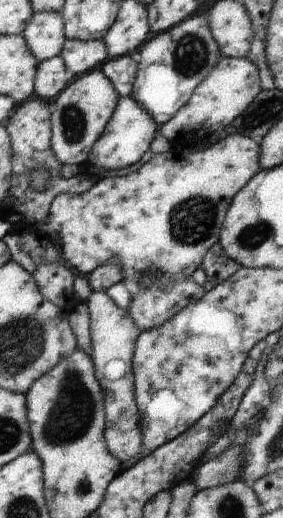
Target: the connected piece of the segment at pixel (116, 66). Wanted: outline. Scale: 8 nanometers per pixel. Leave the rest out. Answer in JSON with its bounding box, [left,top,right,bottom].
[99,55,138,97]

